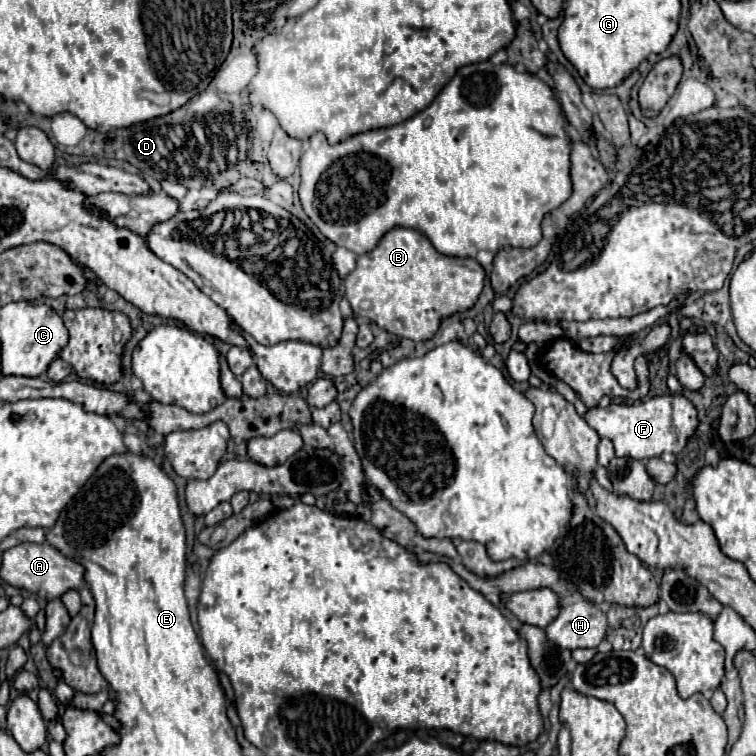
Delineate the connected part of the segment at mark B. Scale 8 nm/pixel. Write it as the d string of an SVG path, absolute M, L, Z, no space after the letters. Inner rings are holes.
M412 228L386 232L372 252L358 258L356 270L344 280L356 316L366 316L380 328L416 342L430 340L444 318L470 310L478 302L484 282L486 272L474 258L444 256L422 232ZM364 300L372 300L370 310L362 310Z

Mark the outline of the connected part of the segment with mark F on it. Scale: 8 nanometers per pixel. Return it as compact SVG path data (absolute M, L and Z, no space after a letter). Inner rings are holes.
M664 394L638 404L610 404L608 408L590 408L584 420L600 434L614 442L618 456L650 460L666 452L678 454L686 448L698 428L698 410L682 394Z

